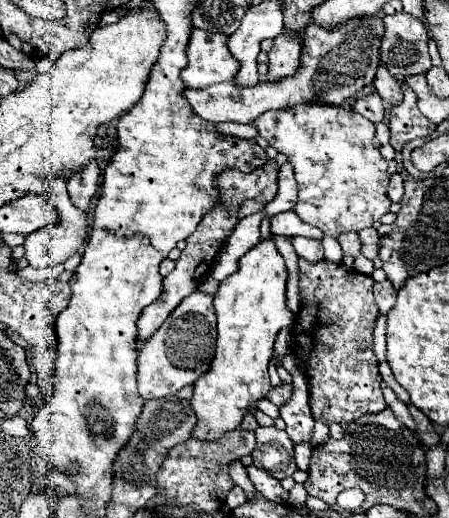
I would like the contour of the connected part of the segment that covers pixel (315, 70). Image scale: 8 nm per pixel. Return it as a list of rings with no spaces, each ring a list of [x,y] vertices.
[[[354,17],[344,21],[338,29],[322,29],[322,25],[308,25],[304,31],[302,65],[294,77],[280,81],[260,81],[256,87],[238,89],[232,81],[216,83],[206,89],[186,89],[184,95],[194,113],[210,123],[254,123],[262,113],[270,109],[290,109],[296,105],[322,103],[344,105],[362,87],[374,81],[378,69],[378,45],[382,41],[382,17]]]

